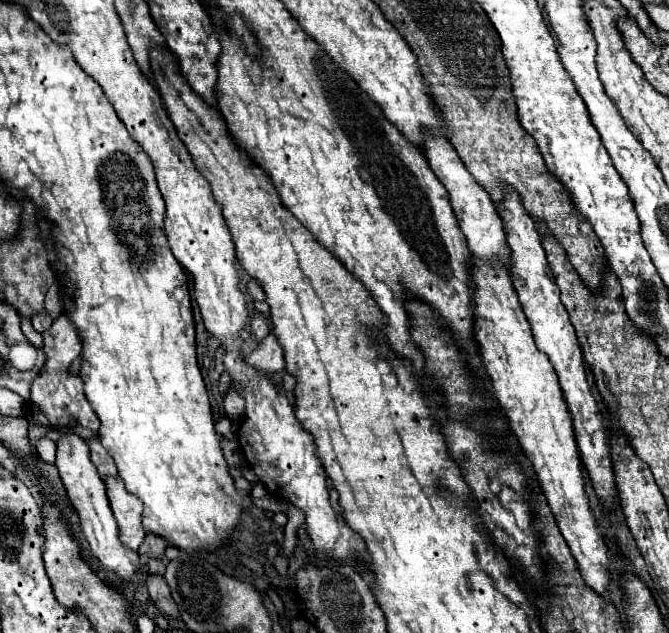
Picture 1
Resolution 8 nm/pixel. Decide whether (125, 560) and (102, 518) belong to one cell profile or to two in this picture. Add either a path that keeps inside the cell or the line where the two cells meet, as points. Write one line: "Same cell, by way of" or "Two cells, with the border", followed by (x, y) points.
Same cell, by way of (109, 531)

